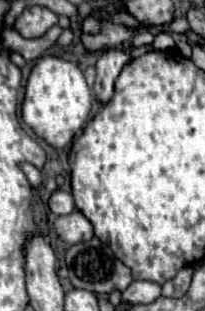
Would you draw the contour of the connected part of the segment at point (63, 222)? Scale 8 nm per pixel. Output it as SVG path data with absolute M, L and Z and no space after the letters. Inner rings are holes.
M73 210L71 214L59 216L55 220L55 232L67 244L87 242L87 240L93 238L93 226L79 210Z

